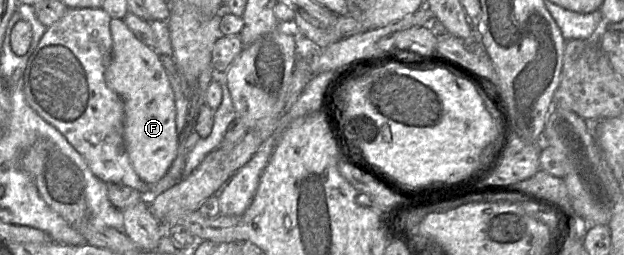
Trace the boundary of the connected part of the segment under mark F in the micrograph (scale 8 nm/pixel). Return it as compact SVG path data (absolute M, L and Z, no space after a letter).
M111 19L112 53L105 71L107 86L117 93L124 105L123 138L130 163L146 185L158 182L168 171L177 151L177 127L174 94L158 53L138 40L122 19Z

